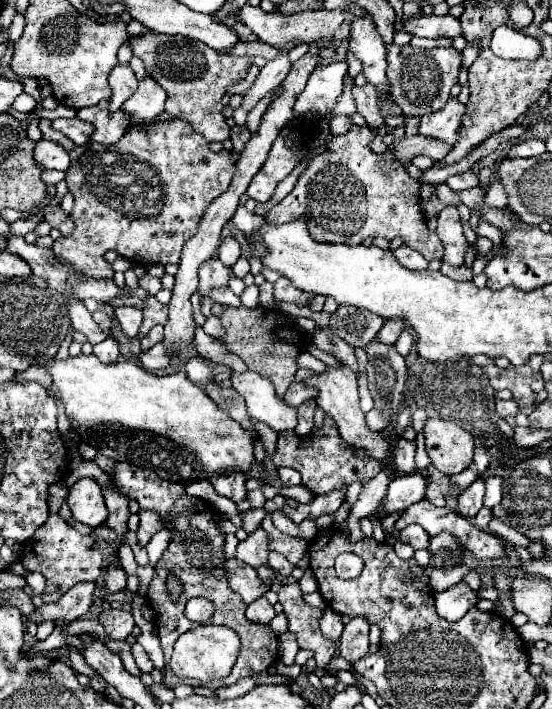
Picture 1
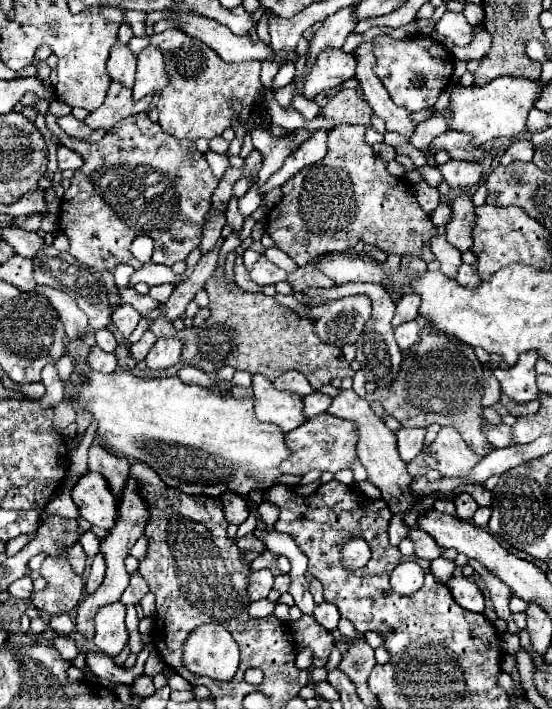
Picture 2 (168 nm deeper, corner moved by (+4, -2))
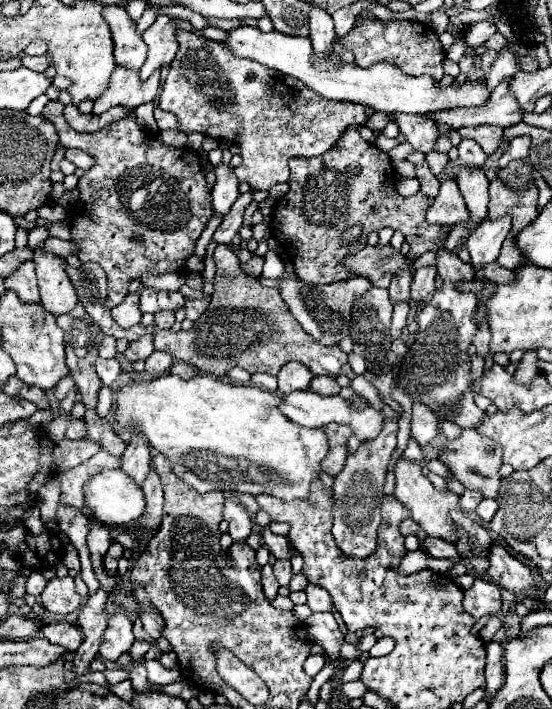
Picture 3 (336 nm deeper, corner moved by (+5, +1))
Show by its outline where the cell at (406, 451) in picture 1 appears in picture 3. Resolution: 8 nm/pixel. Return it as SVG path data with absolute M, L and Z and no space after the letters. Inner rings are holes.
M413 403L413 419L411 419L411 437L419 443L425 445L429 443L439 431L439 417L431 413L423 403Z

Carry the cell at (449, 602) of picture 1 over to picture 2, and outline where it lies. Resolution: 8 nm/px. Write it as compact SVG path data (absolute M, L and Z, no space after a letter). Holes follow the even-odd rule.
M462 574L452 576L448 580L448 590L452 592L452 598L456 600L456 604L460 604L462 608L470 612L484 612L484 596L478 590L478 586L470 582L466 576Z

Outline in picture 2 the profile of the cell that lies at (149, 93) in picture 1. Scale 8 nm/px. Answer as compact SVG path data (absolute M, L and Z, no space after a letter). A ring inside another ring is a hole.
M148 46L138 56L136 84L132 88L132 100L140 100L148 94L158 94L168 86L168 76L164 72L164 58L156 46Z

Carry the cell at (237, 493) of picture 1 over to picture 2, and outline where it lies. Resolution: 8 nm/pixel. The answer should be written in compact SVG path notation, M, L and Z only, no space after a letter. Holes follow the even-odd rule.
M224 492L220 496L224 506L224 516L232 524L242 524L248 518L248 502L236 492Z

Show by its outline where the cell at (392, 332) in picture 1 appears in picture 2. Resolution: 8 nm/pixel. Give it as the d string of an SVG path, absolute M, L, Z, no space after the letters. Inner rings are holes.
M416 294L404 296L396 306L396 314L392 318L392 328L398 328L400 324L414 320L418 316L418 306L420 306L420 296L416 296Z

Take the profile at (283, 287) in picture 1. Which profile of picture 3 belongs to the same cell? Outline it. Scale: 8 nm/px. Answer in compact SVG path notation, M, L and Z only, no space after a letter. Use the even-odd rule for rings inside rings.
M367 245L355 255L349 255L345 259L345 265L355 273L355 275L365 275L371 279L373 285L377 287L389 287L391 277L399 269L411 269L411 259L401 255L397 249L391 245L377 245L371 247Z

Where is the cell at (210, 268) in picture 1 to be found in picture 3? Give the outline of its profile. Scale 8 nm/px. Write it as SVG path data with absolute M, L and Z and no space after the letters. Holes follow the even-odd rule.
M219 163L215 167L215 177L217 177L217 181L211 191L213 211L227 215L233 201L239 197L239 179L229 163Z

